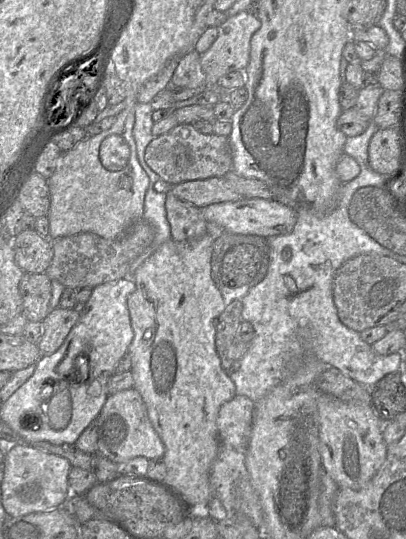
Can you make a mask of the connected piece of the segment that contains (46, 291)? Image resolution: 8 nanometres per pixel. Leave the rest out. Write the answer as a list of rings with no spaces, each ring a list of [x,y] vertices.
[[[24,272],[19,290],[23,315],[28,321],[42,322],[51,310],[52,284],[47,273]]]

